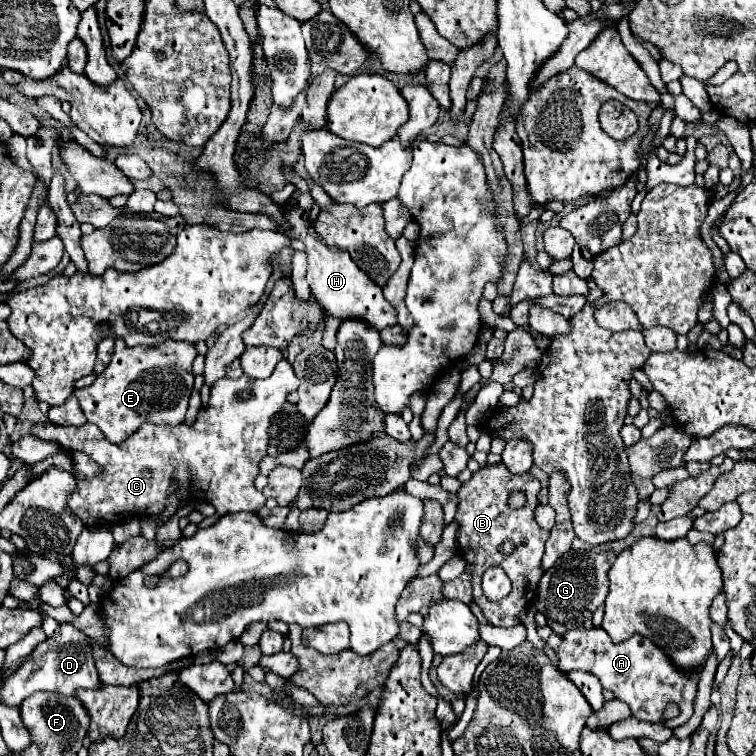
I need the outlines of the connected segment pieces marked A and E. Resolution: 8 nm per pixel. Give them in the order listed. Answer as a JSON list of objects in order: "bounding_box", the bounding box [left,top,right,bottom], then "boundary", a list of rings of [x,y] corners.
[{"bounding_box":[554,627,698,727],"boundary":[[[578,627],[562,635],[562,643],[554,649],[558,657],[558,671],[588,671],[596,675],[604,689],[610,689],[616,693],[616,697],[630,705],[632,715],[640,721],[658,723],[662,721],[662,713],[666,703],[674,701],[680,707],[680,715],[674,719],[674,727],[684,725],[692,717],[694,709],[694,697],[698,687],[698,673],[686,675],[678,673],[670,661],[666,661],[664,653],[658,651],[658,647],[652,641],[646,641],[646,637],[634,635],[632,639],[624,643],[612,643],[608,633],[600,627],[586,629]]]},{"bounding_box":[76,341,196,443],"boundary":[[[124,341],[114,343],[114,353],[110,365],[96,377],[96,381],[90,387],[84,387],[76,391],[76,399],[80,401],[80,407],[86,415],[86,419],[104,433],[104,437],[112,443],[126,441],[144,421],[150,423],[168,423],[168,425],[180,425],[184,421],[186,409],[188,409],[188,397],[194,389],[194,375],[192,375],[192,363],[196,357],[196,349],[188,341],[164,341],[154,347],[126,347]]]}]

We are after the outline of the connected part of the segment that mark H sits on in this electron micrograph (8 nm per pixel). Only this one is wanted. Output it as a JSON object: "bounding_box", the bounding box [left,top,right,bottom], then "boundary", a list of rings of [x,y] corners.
{"bounding_box":[282,205,396,331],"boundary":[[[288,205],[282,207],[282,211],[286,213],[286,221],[290,221],[290,235],[292,239],[300,239],[306,245],[306,255],[308,255],[308,283],[312,289],[312,295],[322,303],[322,307],[326,309],[328,315],[338,317],[340,321],[348,321],[348,319],[356,319],[366,323],[368,327],[382,331],[386,327],[394,327],[396,321],[396,309],[384,299],[382,289],[378,289],[378,285],[374,285],[370,281],[370,277],[366,277],[366,273],[362,273],[354,261],[350,261],[350,255],[346,253],[346,249],[340,247],[328,247],[322,237],[318,237],[318,233],[312,229],[310,225],[310,217],[302,211],[302,209],[290,209]]]}

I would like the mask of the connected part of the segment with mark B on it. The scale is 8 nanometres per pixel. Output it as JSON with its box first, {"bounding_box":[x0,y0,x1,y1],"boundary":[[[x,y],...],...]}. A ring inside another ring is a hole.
{"bounding_box":[454,463,548,627],"boundary":[[[502,463],[482,467],[478,473],[472,475],[470,481],[462,483],[462,487],[458,489],[460,505],[454,517],[454,521],[458,523],[458,537],[456,537],[458,551],[456,553],[466,559],[466,573],[472,575],[476,605],[480,607],[484,617],[492,625],[498,625],[498,627],[514,627],[518,623],[518,613],[534,599],[536,585],[544,573],[540,567],[540,559],[544,553],[544,545],[548,541],[548,531],[544,531],[534,521],[534,509],[538,505],[538,499],[536,499],[538,491],[540,491],[538,479],[534,479],[530,473],[510,475],[510,471]],[[514,491],[522,491],[528,497],[528,505],[524,505],[522,509],[510,509],[506,505],[506,499]],[[506,539],[512,541],[514,545],[514,551],[510,555],[504,555],[500,551]],[[488,567],[502,567],[512,581],[512,591],[508,593],[508,597],[504,597],[498,603],[492,603],[482,595],[480,579]]]}

